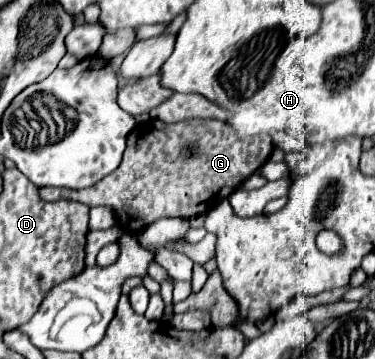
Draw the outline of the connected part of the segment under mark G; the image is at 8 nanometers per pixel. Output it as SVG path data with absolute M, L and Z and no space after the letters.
M150 119L146 123L140 123L132 129L126 151L122 157L122 163L118 169L110 175L106 175L98 185L92 185L90 189L54 189L54 187L40 187L40 197L44 201L60 201L60 199L72 199L80 201L88 207L94 205L106 205L116 211L118 223L128 233L140 231L140 217L146 225L160 217L194 217L202 215L212 209L218 201L232 195L252 173L256 173L270 157L272 153L272 141L268 139L268 149L260 147L258 153L252 153L252 147L240 139L236 139L222 121L208 121L208 119L188 119L180 123L164 123L158 119Z

